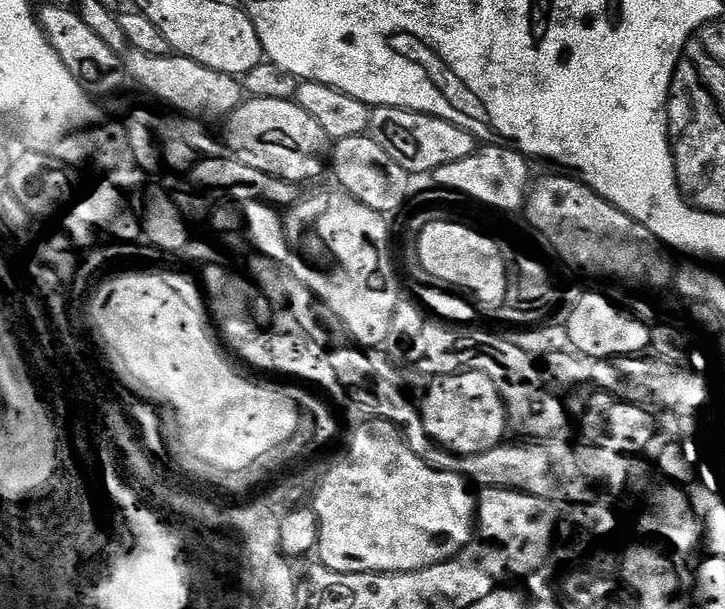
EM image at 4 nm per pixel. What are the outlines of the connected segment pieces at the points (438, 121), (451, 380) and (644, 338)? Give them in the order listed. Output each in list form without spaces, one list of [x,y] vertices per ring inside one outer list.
[[[372,108],[367,135],[372,137],[402,170],[410,174],[432,173],[438,166],[446,166],[450,162],[462,162],[462,158],[470,158],[470,154],[478,151],[478,141],[462,126],[454,126],[454,122],[446,122],[437,116],[412,112],[409,108]]]
[[[453,372],[450,376],[437,376],[431,381],[424,401],[419,401],[420,416],[430,438],[457,456],[469,456],[501,443],[505,439],[506,417],[504,404],[494,382],[486,374]]]
[[[599,290],[585,291],[585,296],[572,308],[566,319],[568,343],[573,353],[593,360],[609,360],[615,356],[640,356],[649,347],[650,328],[635,315],[623,312],[611,304],[609,297]]]

